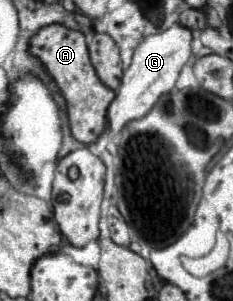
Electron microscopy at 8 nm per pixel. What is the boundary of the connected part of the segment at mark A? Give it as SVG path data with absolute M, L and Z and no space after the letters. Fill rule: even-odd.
M58 24L46 26L32 38L30 54L38 56L44 62L44 66L56 80L58 88L62 90L68 104L68 120L70 120L72 136L82 144L96 142L108 128L108 106L112 104L116 92L104 86L96 76L94 66L88 58L84 34Z

